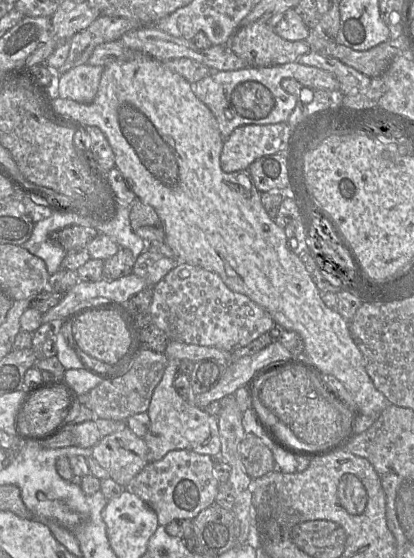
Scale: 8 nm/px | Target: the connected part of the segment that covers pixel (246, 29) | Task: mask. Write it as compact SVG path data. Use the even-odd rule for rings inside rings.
M253 22L239 27L230 39L230 47L238 57L248 64L247 67L266 67L295 62L298 57L311 51L306 40L283 39L266 22Z

